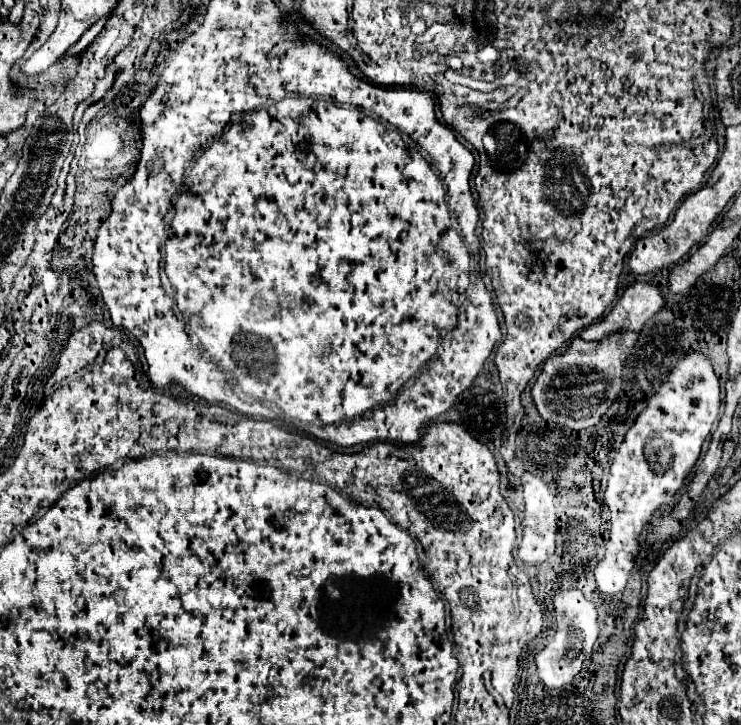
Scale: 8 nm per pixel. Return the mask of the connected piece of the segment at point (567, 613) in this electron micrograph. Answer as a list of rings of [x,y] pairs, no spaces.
[[[578,589],[556,593],[552,599],[552,605],[556,615],[556,633],[552,641],[546,643],[536,653],[536,667],[546,687],[564,687],[574,679],[574,675],[580,673],[582,663],[592,654],[600,632],[598,613],[596,613],[596,607]]]

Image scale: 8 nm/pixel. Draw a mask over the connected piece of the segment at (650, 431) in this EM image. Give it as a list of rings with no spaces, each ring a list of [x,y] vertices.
[[[690,349],[670,369],[666,383],[662,383],[660,391],[648,399],[648,407],[628,429],[612,461],[608,487],[604,491],[608,507],[626,511],[626,519],[620,519],[620,527],[624,525],[626,529],[616,531],[612,543],[608,543],[608,553],[602,565],[596,565],[594,569],[594,579],[602,595],[618,595],[626,587],[628,573],[632,571],[640,549],[638,537],[642,527],[650,523],[652,513],[658,507],[674,503],[674,493],[684,485],[692,471],[706,435],[711,433],[718,420],[721,405],[721,385],[710,359],[698,349]]]

